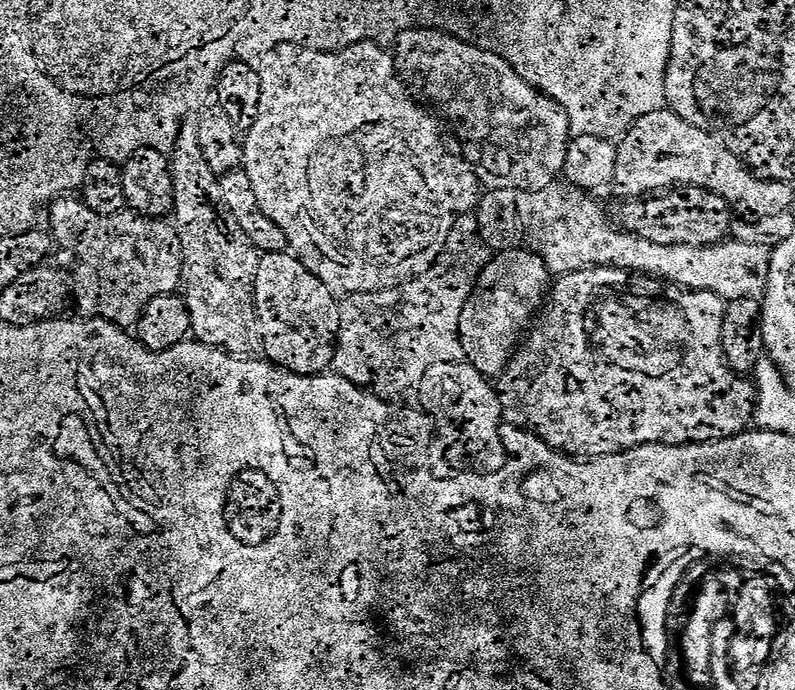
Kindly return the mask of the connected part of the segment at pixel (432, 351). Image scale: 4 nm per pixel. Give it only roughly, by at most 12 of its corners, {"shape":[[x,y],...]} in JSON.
{"shape":[[469,214],[422,278],[339,301],[338,371],[418,382],[461,355],[493,254]]}

